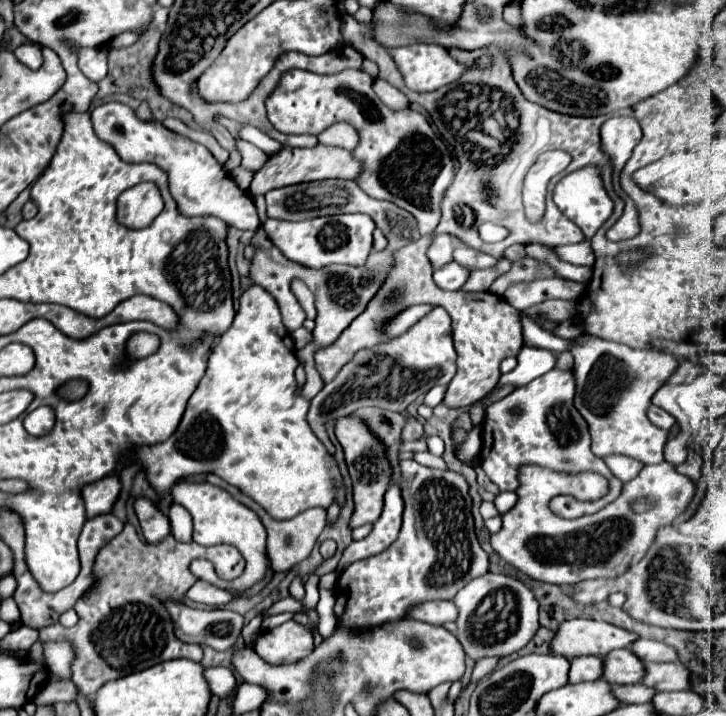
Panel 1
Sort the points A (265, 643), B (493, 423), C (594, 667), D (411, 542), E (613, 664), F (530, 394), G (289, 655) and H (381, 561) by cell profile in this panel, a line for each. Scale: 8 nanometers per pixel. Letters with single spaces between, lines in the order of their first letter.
A G
B F
C
D H
E

